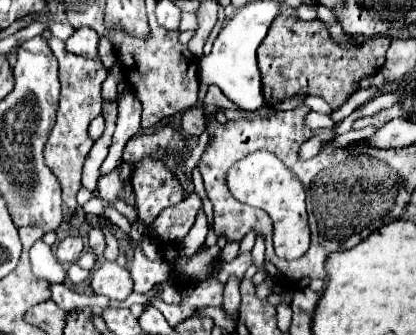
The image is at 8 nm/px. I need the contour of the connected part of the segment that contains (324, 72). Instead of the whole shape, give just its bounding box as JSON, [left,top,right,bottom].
[257,19,389,109]

